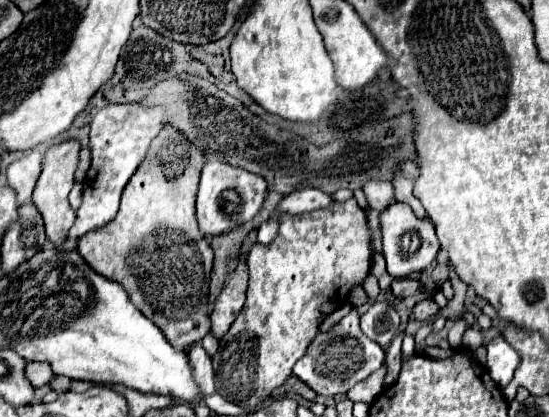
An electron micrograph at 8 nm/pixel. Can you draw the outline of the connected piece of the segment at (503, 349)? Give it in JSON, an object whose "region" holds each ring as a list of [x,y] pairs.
{"region":[[[497,335],[487,343],[487,371],[493,381],[505,387],[511,381],[513,371],[517,367],[519,367],[519,353],[511,345],[507,345],[507,341],[501,335]]]}

